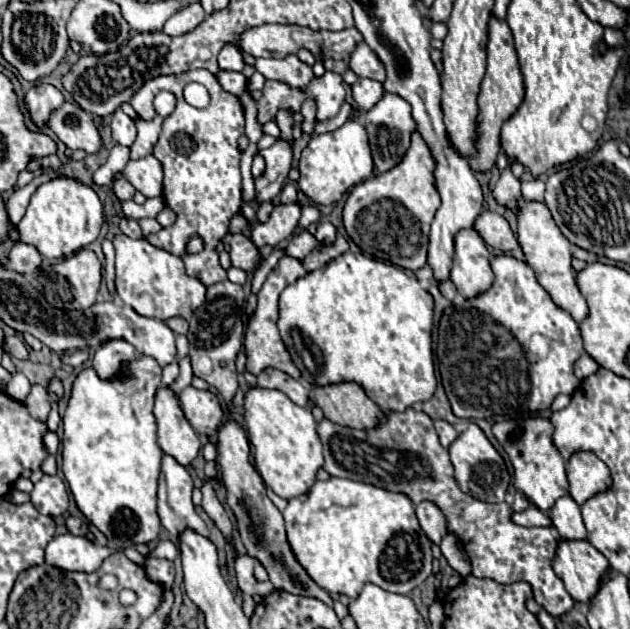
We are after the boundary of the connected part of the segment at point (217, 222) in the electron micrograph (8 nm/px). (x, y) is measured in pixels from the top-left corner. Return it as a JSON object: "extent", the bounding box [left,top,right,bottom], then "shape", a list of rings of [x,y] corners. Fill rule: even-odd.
{"extent":[130,70,244,286],"shape":[[[192,70],[176,76],[156,76],[148,80],[130,100],[130,106],[136,114],[146,120],[154,118],[156,110],[152,100],[158,90],[174,92],[178,98],[176,110],[162,122],[162,134],[154,146],[154,156],[162,162],[164,168],[164,200],[176,212],[176,222],[170,228],[162,228],[156,234],[150,234],[150,244],[168,250],[184,260],[184,266],[190,276],[200,276],[200,280],[210,286],[220,280],[226,280],[226,272],[218,262],[216,244],[228,234],[230,218],[242,206],[242,174],[240,174],[240,150],[236,140],[244,134],[244,110],[236,96],[222,90],[216,76],[208,70]],[[190,82],[200,82],[210,92],[210,104],[206,108],[190,106],[182,90]],[[198,234],[204,238],[206,248],[200,254],[184,254],[186,240]]]}

